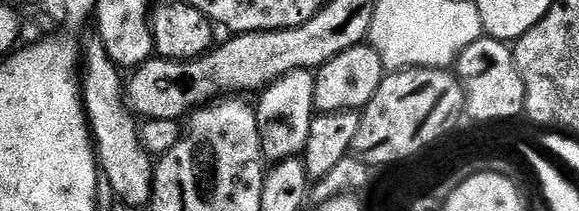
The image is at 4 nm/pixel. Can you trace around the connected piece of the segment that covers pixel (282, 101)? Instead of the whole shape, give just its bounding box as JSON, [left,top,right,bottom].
[258,69,316,162]

